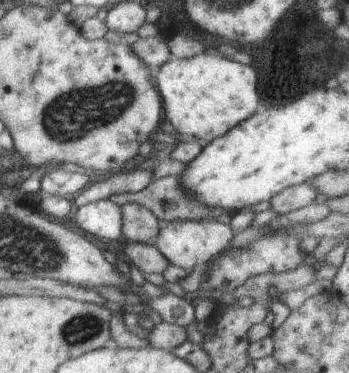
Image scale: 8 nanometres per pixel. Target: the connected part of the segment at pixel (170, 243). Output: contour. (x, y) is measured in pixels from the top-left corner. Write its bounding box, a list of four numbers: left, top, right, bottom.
[155,220,233,271]

